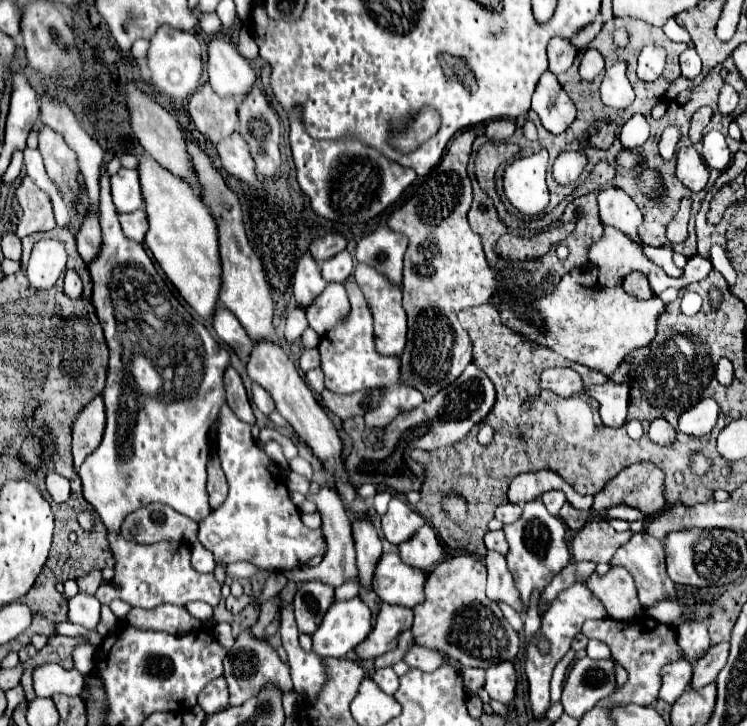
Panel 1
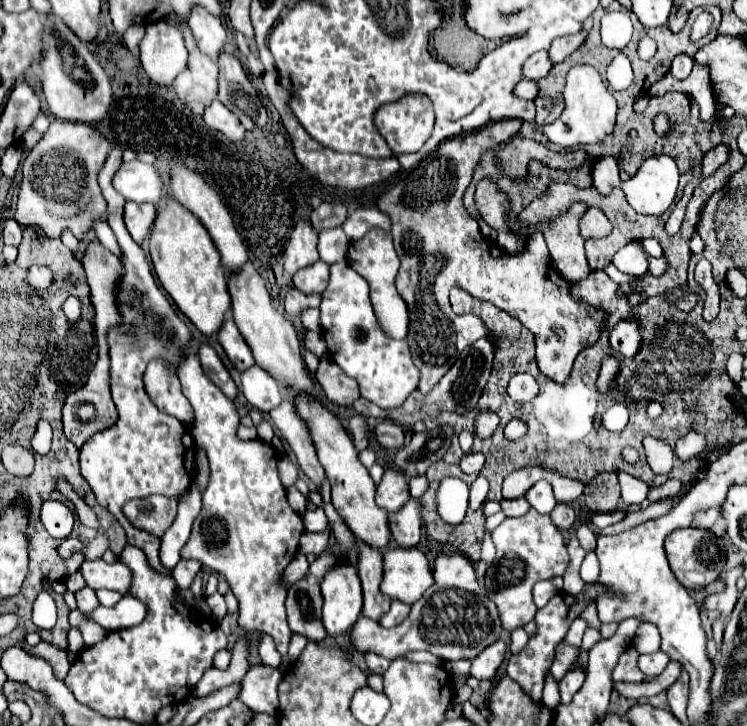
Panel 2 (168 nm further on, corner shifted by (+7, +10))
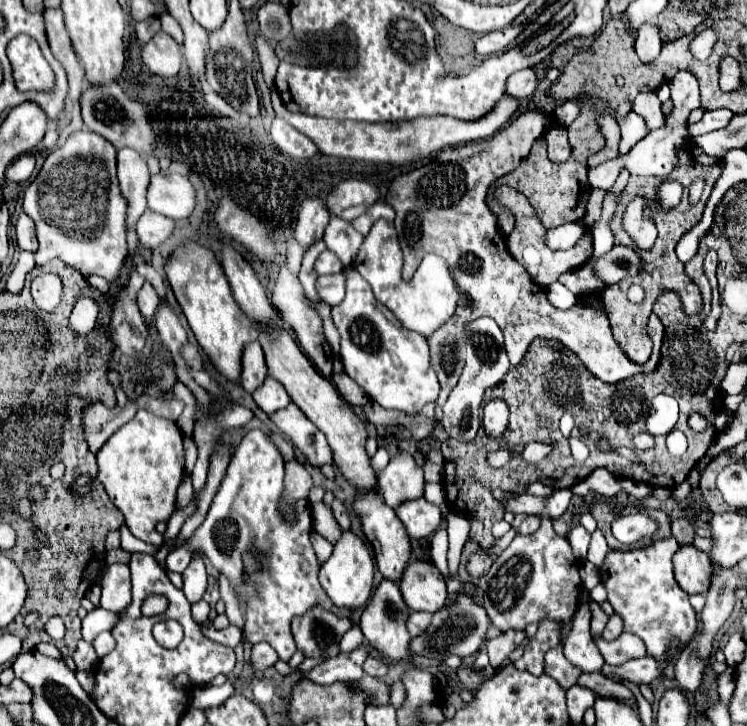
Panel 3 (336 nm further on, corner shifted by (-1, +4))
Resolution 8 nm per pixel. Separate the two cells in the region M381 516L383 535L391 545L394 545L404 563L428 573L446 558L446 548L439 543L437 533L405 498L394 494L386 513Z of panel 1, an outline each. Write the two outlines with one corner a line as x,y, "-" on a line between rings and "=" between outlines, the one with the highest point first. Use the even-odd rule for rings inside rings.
397,494
393,495
386,513
381,516
383,535
391,545
394,545
394,548
412,538
416,531
426,523
424,517
411,507
405,498
=
428,522
412,538
399,544
396,550
404,563
424,573
431,572
447,556
446,548
439,543
437,533

